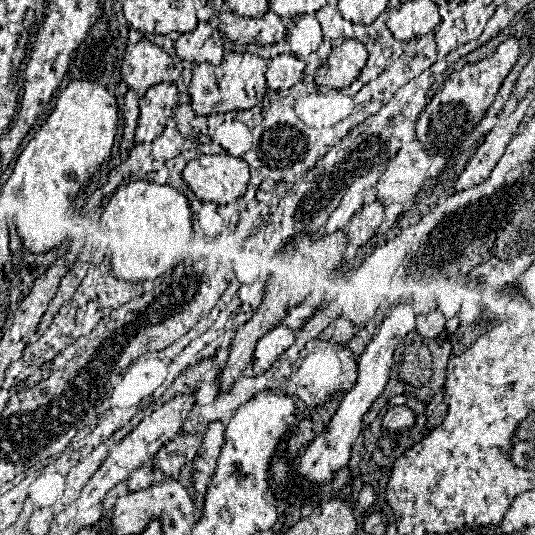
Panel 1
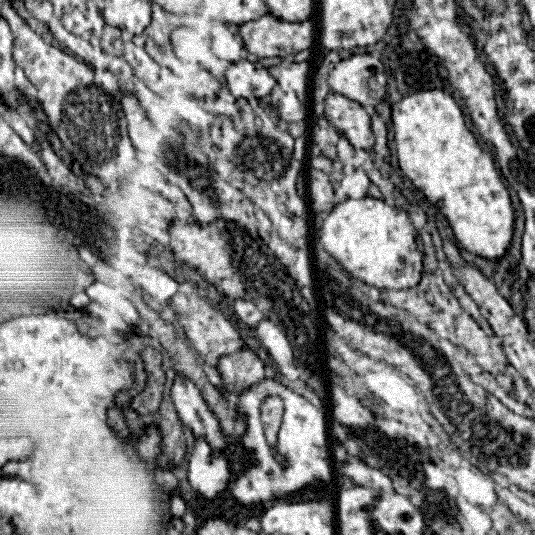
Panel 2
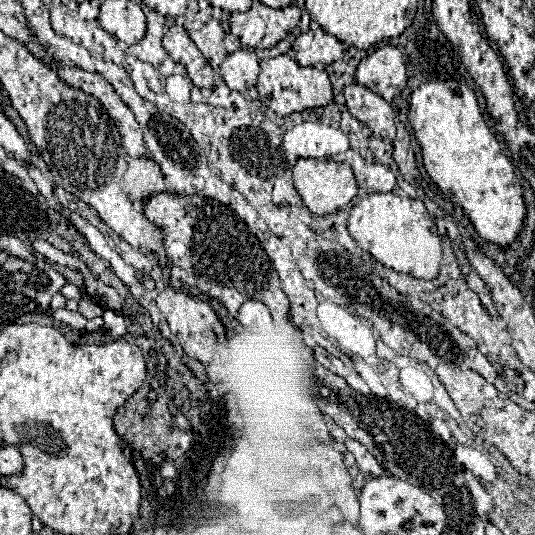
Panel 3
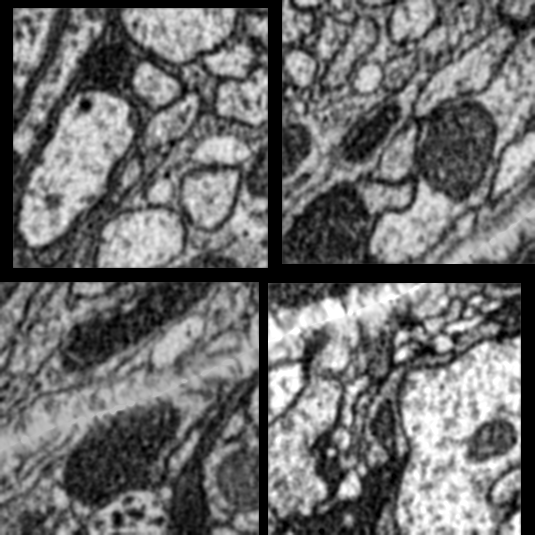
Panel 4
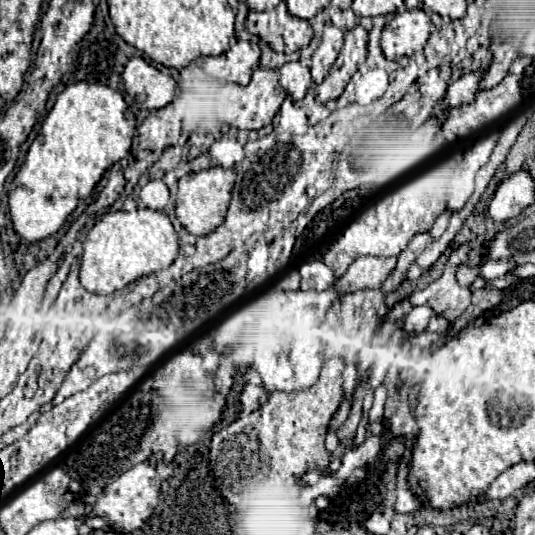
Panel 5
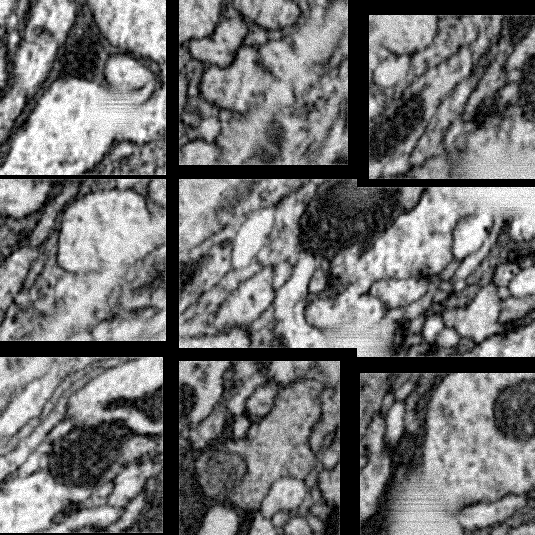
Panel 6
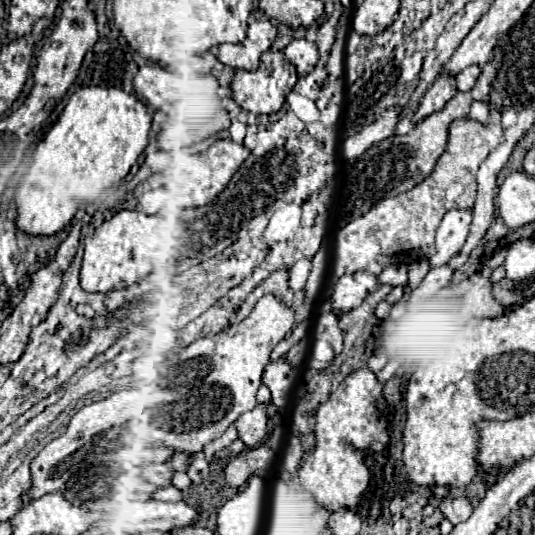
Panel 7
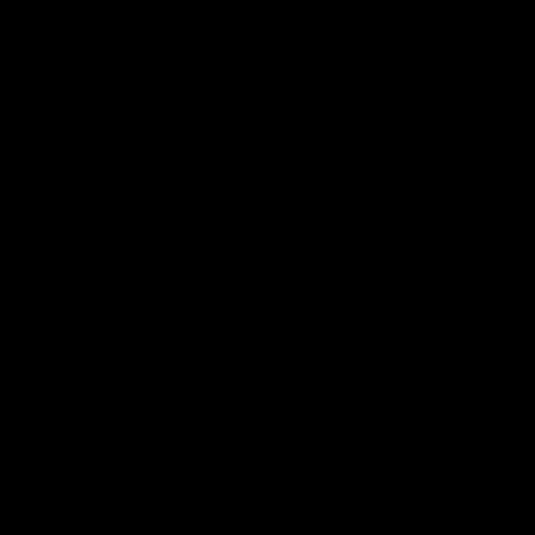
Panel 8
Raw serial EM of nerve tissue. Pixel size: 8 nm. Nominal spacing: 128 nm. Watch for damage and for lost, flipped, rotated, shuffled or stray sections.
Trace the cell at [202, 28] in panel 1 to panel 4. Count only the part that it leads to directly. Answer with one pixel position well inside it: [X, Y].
[234, 60]

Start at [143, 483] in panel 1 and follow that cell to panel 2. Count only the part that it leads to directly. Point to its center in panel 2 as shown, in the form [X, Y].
[368, 477]

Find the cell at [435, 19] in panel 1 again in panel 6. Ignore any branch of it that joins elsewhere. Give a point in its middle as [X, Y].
[413, 30]

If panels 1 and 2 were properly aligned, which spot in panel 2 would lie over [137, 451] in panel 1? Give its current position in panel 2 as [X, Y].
[388, 459]

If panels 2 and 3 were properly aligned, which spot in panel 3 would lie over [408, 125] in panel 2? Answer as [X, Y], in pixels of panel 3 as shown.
[425, 116]

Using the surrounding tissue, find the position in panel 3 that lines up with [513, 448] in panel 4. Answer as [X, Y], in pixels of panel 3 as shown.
[13, 436]

